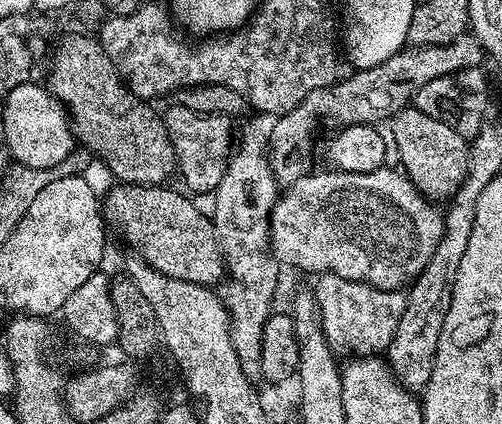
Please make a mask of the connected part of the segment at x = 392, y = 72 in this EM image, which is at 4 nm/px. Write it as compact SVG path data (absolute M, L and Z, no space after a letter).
M464 33L445 45L408 46L379 65L352 70L348 79L340 78L330 87L313 89L313 93L309 93L297 109L278 116L272 122L275 124L269 136L269 154L275 178L280 184L288 185L312 170L311 134L318 129L319 119L324 119L332 129L359 124L379 125L382 119L390 121L414 100L417 89L429 85L429 81L437 77L478 67L484 62L482 59L485 59L482 44L474 34Z

